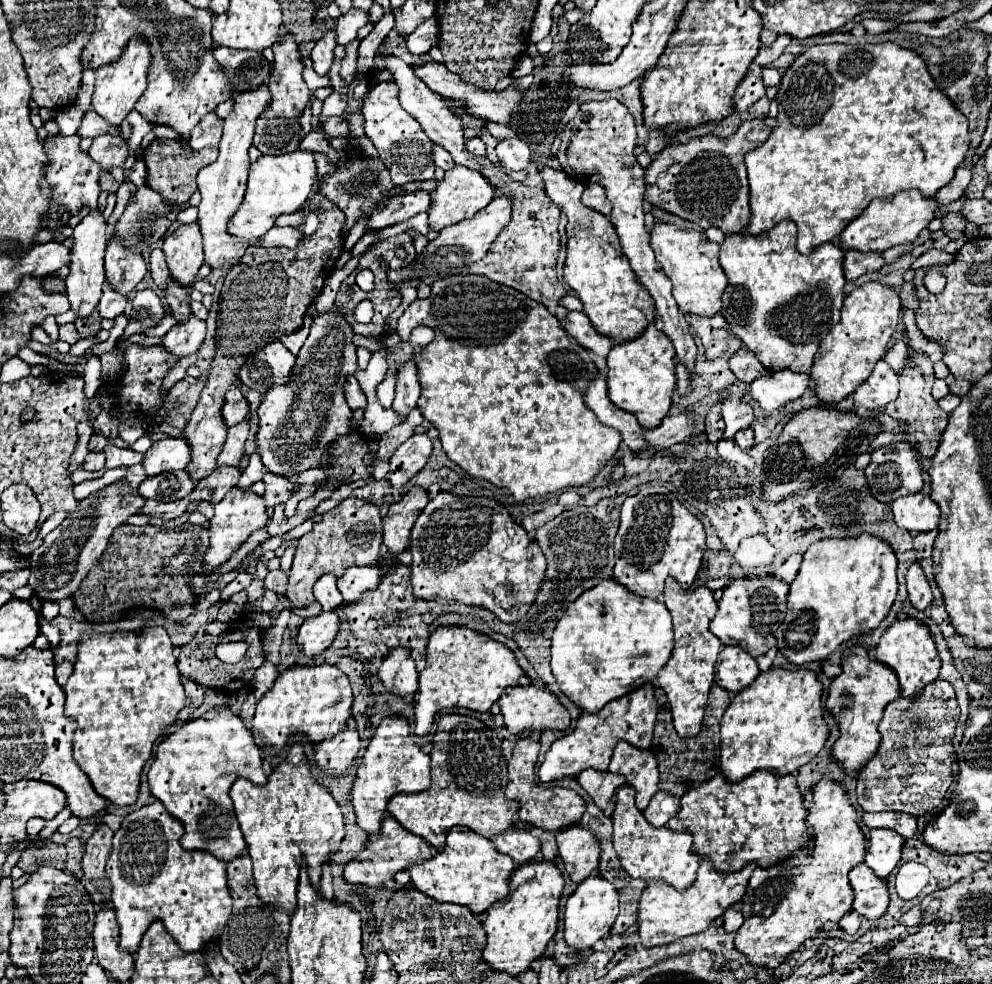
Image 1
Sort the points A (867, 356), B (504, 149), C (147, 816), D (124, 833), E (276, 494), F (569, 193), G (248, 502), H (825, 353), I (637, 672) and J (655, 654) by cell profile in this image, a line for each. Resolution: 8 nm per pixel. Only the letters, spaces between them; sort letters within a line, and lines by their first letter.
A H
B
C D
E
F
G
I J

